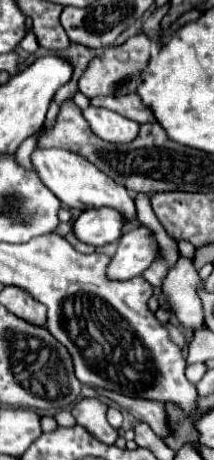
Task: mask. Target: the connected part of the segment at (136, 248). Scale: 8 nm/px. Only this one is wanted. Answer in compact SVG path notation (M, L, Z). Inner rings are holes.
M145 226L133 228L125 232L119 240L119 250L109 264L109 278L113 280L129 280L133 276L143 274L145 268L151 266L157 254L157 240L153 232Z

